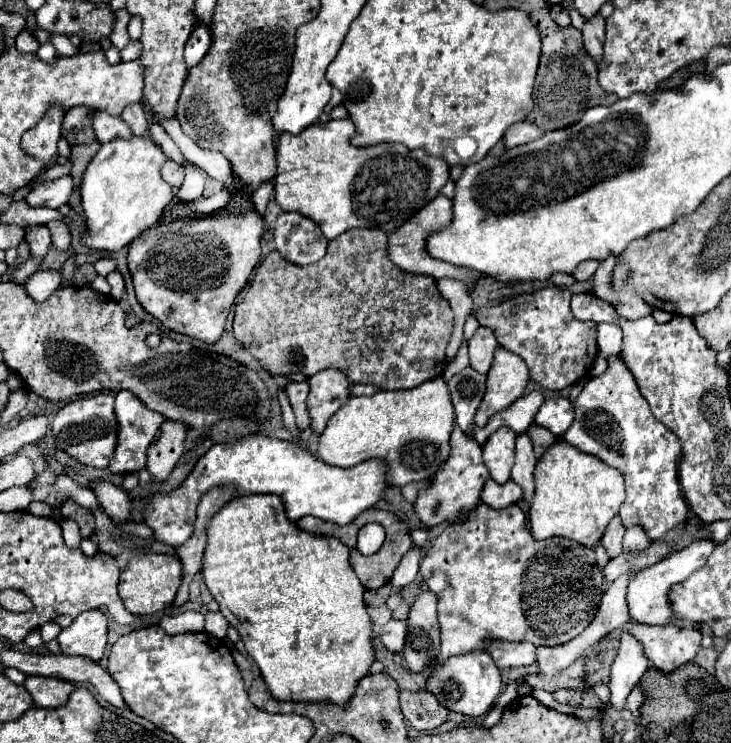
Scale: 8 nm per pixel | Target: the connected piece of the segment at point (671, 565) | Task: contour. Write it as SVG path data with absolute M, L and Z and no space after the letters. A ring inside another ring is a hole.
M707 539L693 541L685 549L673 553L673 557L665 557L665 561L659 561L657 565L651 565L649 569L643 569L641 573L631 575L627 585L627 607L629 607L629 619L643 623L643 625L667 625L673 621L673 609L669 601L669 591L673 585L683 583L695 569L699 569L709 553L713 551L713 543Z

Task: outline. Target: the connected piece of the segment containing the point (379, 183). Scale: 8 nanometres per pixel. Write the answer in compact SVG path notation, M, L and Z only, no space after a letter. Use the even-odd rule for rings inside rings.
M351 119L313 123L299 135L281 133L277 141L277 177L275 177L275 201L283 211L297 211L315 221L325 237L331 241L351 227L371 227L385 233L397 229L401 221L407 221L421 205L427 205L439 195L439 189L449 179L449 165L441 157L431 157L423 149L407 149L399 143L377 143L369 147L353 147L349 137L355 133Z

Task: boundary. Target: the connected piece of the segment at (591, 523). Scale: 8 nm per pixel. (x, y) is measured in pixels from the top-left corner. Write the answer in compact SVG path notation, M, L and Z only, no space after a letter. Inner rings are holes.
M557 439L557 443L545 453L545 457L535 467L535 497L529 507L529 527L531 535L537 539L549 539L549 537L569 537L571 541L577 541L585 547L595 547L609 521L619 513L619 507L625 501L625 485L621 473L617 469L605 465L601 459L581 453L573 445L569 445L563 439Z

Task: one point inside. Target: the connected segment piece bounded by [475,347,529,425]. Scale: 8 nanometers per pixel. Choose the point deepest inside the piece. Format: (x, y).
(506, 381)

